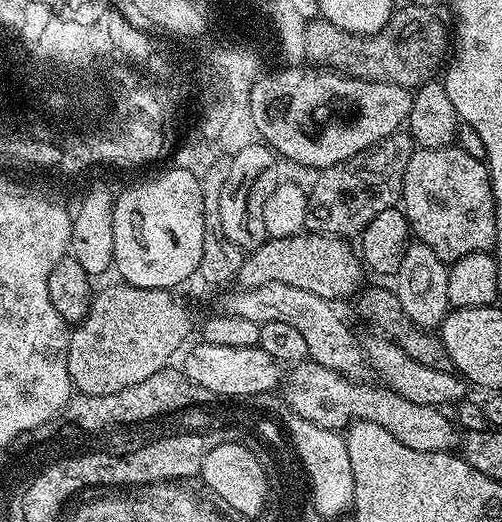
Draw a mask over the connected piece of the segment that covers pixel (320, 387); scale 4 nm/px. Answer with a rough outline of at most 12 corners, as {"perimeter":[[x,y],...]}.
{"perimeter":[[311,363],[289,391],[319,427],[370,421],[444,453],[458,426],[438,406]]}

